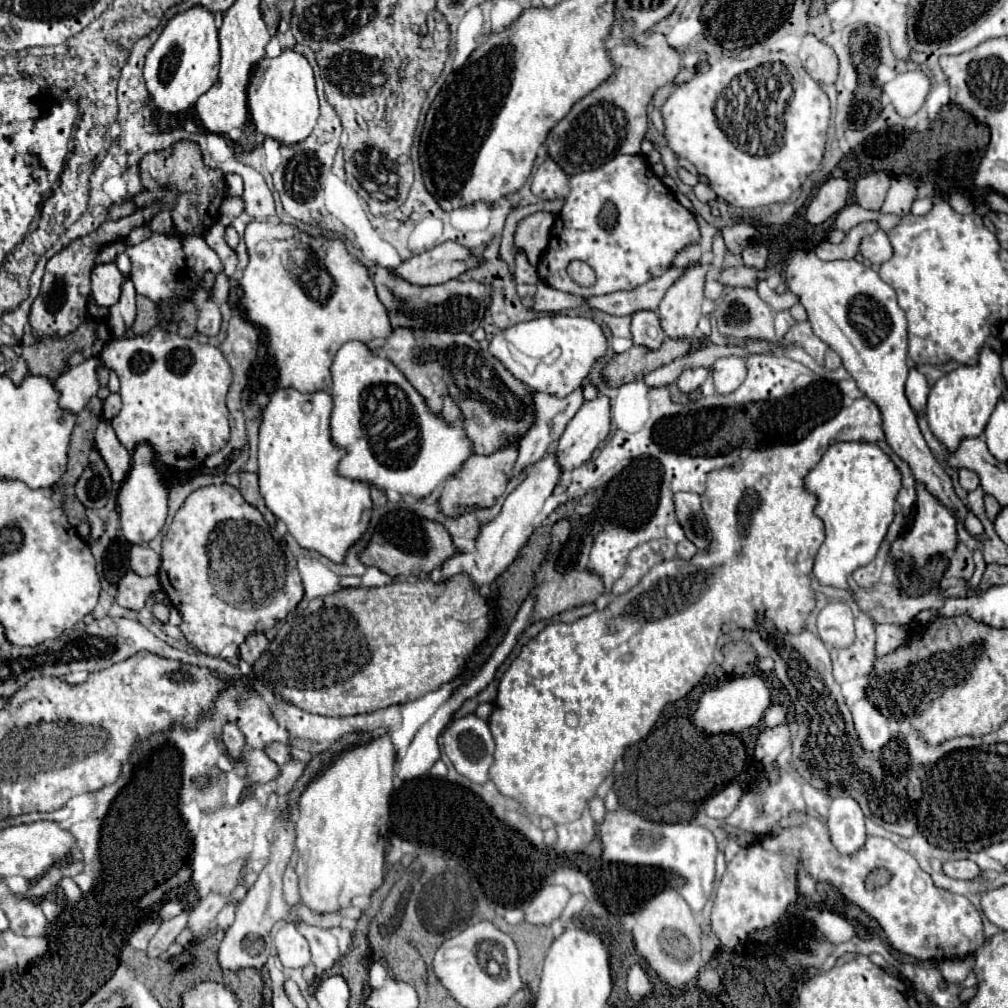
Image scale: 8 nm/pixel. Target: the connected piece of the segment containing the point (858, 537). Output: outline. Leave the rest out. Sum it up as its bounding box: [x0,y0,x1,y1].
[805,443,901,587]

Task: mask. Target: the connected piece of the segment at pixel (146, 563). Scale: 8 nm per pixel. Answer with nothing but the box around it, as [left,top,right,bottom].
[129,545,161,577]

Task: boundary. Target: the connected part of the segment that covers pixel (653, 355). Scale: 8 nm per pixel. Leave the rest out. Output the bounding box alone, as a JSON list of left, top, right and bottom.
[603,339,691,387]

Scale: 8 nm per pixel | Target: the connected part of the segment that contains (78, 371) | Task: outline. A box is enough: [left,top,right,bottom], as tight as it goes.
[55,357,99,415]

